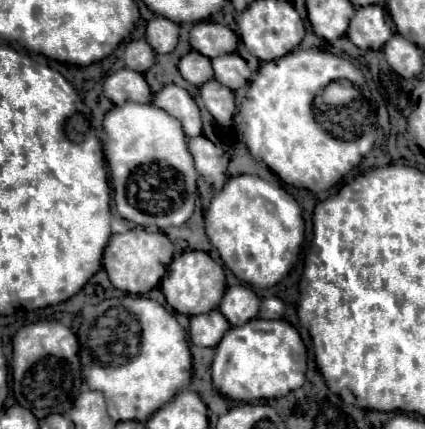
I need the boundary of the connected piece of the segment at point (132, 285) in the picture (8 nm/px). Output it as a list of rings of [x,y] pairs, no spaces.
[[[135,227],[123,235],[113,235],[103,253],[103,267],[115,289],[133,295],[145,295],[159,285],[165,269],[173,257],[173,243],[163,233],[149,233]]]

